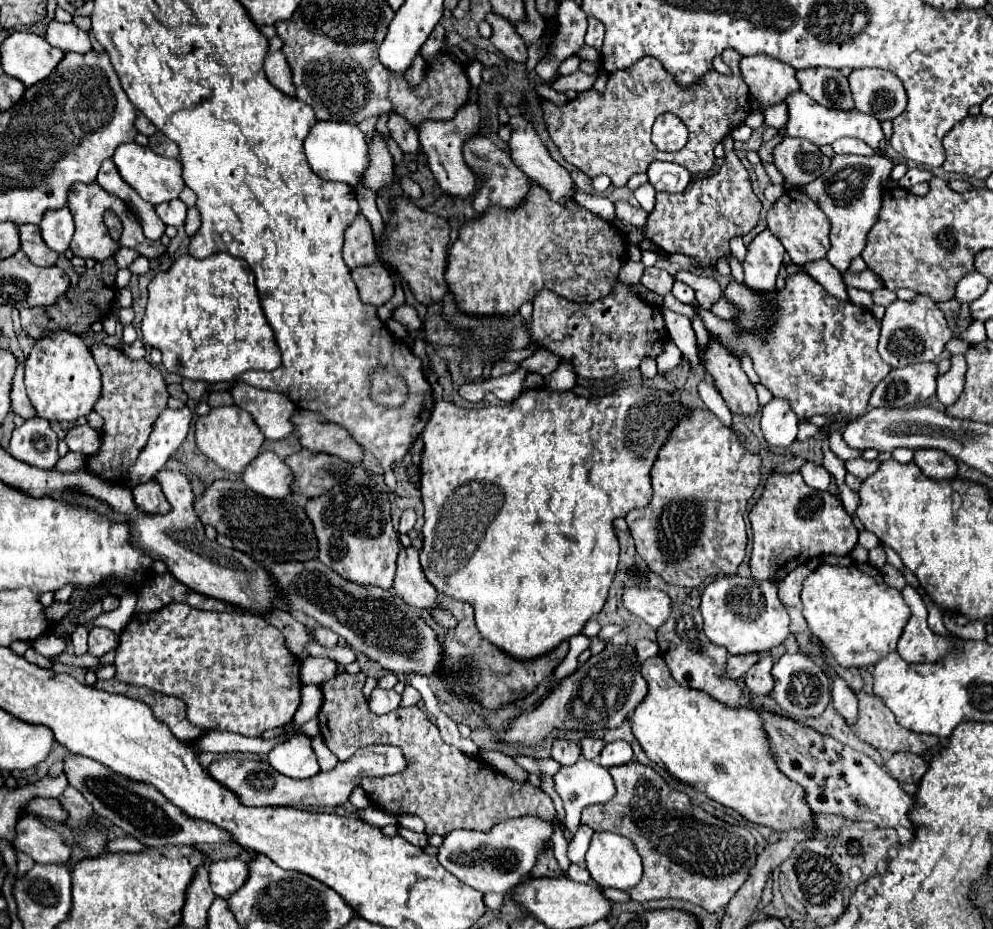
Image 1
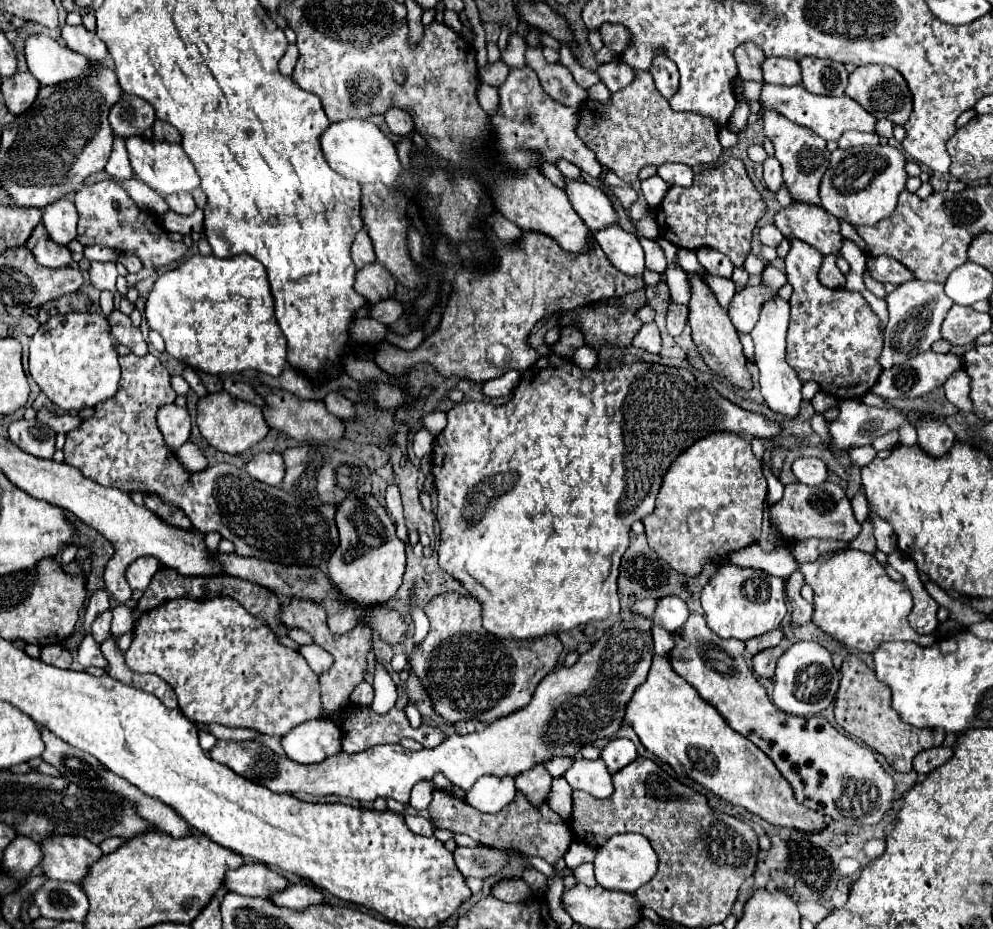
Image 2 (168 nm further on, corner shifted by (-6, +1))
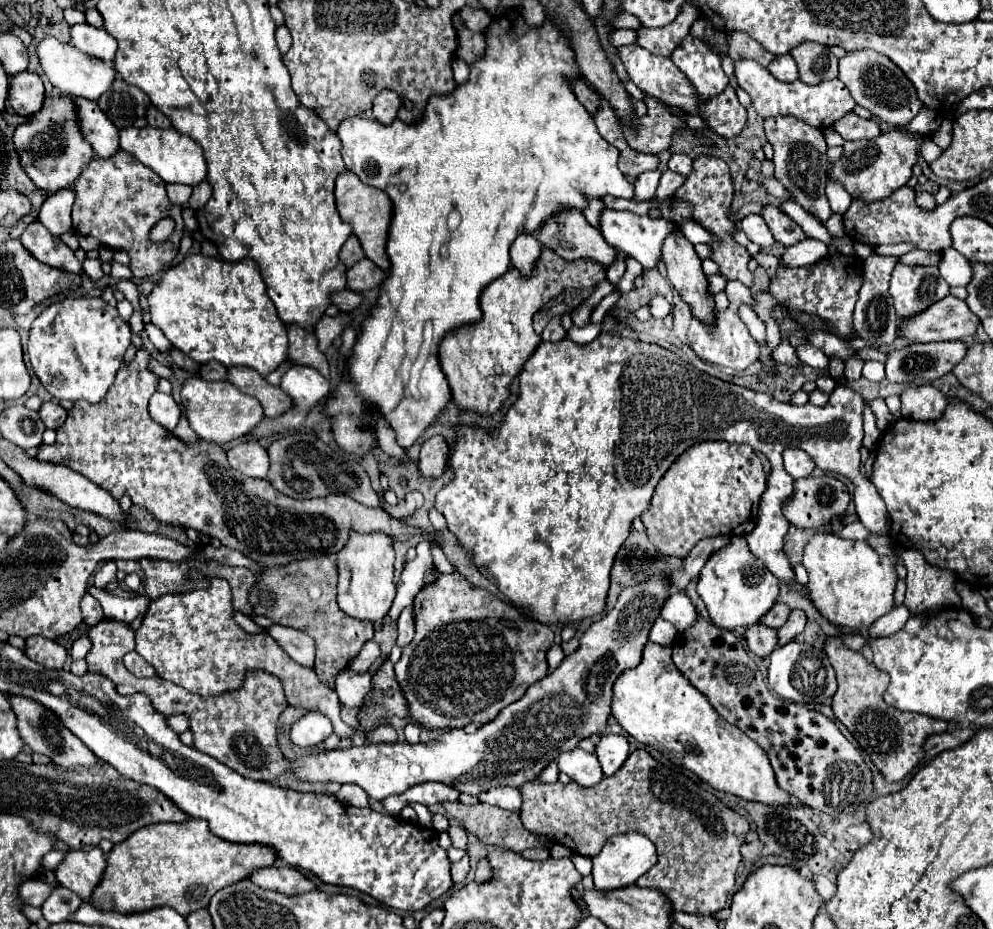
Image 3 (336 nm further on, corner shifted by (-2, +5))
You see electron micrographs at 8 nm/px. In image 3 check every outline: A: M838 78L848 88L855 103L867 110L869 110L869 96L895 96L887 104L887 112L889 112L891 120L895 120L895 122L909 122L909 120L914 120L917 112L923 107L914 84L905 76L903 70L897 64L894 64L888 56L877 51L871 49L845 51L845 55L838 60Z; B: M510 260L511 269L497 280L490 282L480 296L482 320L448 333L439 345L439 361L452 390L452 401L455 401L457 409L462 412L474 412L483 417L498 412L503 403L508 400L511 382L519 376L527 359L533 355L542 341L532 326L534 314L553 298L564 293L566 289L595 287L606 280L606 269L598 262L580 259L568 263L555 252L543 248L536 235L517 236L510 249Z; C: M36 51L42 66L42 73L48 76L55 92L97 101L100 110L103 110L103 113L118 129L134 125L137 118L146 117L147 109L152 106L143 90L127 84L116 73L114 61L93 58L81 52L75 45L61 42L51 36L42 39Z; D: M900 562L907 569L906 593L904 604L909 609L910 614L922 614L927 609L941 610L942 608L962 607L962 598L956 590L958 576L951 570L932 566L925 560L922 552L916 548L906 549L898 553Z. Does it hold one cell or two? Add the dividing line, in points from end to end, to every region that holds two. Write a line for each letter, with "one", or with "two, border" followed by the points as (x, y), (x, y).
A: one
B: two, border (543, 248), (535, 263), (533, 272), (527, 278), (524, 278), (515, 268), (511, 268)
C: two, border (117, 74), (110, 86), (97, 101)
D: one

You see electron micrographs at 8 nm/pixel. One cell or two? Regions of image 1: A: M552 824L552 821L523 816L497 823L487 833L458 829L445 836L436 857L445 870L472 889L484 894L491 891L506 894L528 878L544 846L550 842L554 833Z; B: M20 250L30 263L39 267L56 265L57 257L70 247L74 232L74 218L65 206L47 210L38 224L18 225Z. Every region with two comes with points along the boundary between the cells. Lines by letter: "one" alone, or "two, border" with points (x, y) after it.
A: one
B: two, border (38, 224), (42, 240), (58, 254)

